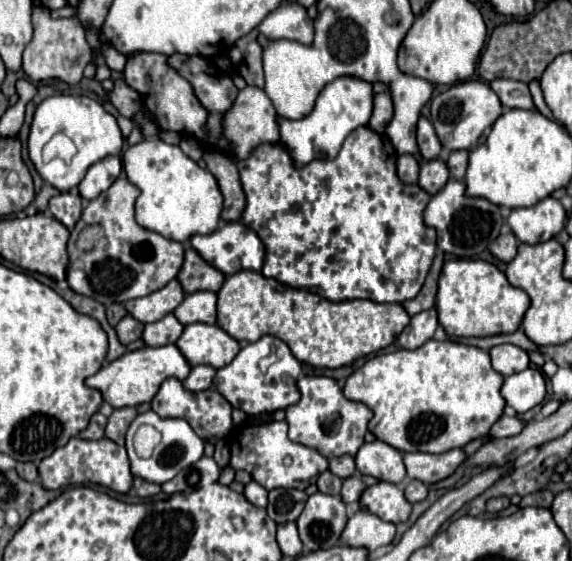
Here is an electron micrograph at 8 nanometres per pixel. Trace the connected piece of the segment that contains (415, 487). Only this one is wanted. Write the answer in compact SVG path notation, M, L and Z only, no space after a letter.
M408 481L406 485L404 485L404 497L406 497L406 501L408 503L418 503L418 501L422 501L424 497L428 495L428 487L422 483L422 481Z

